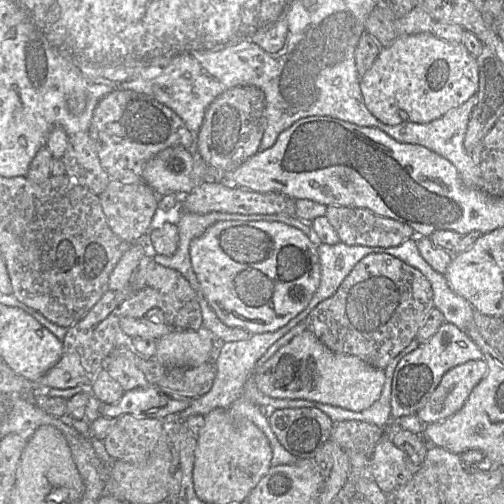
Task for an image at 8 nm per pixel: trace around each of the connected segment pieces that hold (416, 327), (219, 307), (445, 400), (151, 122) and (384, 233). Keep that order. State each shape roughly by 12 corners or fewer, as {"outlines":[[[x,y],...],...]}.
{"outlines":[[[372,253],[304,322],[384,370],[433,308],[431,284]],[[217,222],[191,241],[227,326],[275,331],[308,306],[317,244],[280,222]],[[484,359],[448,370],[416,416],[425,425],[463,407]],[[116,90],[89,134],[110,179],[143,181],[152,157],[193,133],[147,94]],[[327,206],[346,245],[389,248],[410,226],[363,208]]]}

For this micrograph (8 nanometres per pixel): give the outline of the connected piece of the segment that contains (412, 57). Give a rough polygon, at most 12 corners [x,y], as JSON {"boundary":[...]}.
{"boundary":[[433,33],[382,47],[360,77],[386,125],[476,95],[476,58]]}

